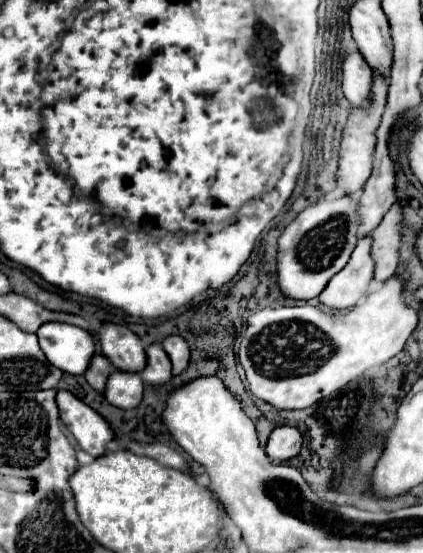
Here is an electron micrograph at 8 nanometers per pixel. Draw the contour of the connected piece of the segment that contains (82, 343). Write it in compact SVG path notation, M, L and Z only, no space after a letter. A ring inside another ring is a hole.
M44 323L38 331L40 349L52 365L70 375L82 375L94 355L94 339L88 331L68 323Z

